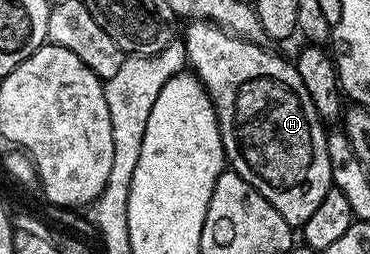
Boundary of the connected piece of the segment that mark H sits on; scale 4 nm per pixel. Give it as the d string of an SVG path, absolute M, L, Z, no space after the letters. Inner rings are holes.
M194 20L187 26L190 27L187 28L186 35L184 35L186 60L194 77L201 80L202 87L206 89L208 96L214 102L214 111L218 117L218 127L222 133L222 143L224 144L229 169L235 170L240 177L248 180L248 184L252 184L252 188L256 188L256 192L260 192L260 196L264 196L264 200L268 200L268 204L272 204L272 208L276 208L276 212L280 212L280 216L284 216L284 220L291 228L302 227L308 220L308 216L312 216L312 212L316 212L320 200L324 200L324 196L332 189L332 172L328 168L328 144L326 143L328 130L323 123L322 117L318 115L316 108L312 104L312 96L308 96L308 92L300 80L297 65L293 61L285 62L280 55L265 50L267 48L265 45L256 42L245 42L243 38L237 38L236 35L221 30L212 22Z

